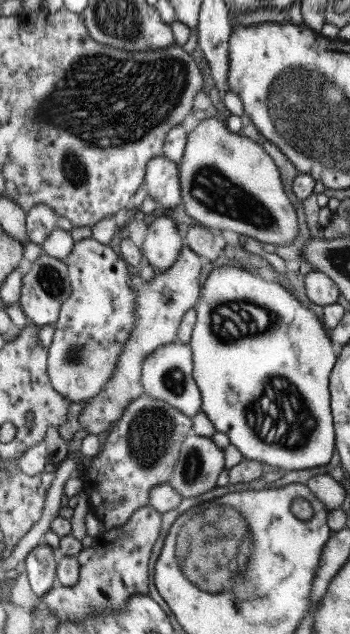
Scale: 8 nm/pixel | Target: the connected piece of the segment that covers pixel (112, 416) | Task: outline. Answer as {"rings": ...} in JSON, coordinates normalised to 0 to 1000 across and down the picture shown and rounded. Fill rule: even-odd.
{"rings":[[[523,386],[497,415],[469,427],[443,427],[434,440],[403,442],[391,431],[374,431],[386,509],[377,521],[366,524],[366,533],[354,536],[351,554],[331,566],[331,577],[320,580],[314,596],[286,612],[280,621],[243,632],[240,644],[223,655],[229,677],[246,678],[246,683],[257,686],[294,688],[343,661],[366,636],[409,623],[406,606],[400,606],[406,571],[451,547],[503,538],[500,532],[520,497],[554,484],[566,475],[574,459],[566,453],[566,434],[580,421],[574,416],[569,402]]]}

